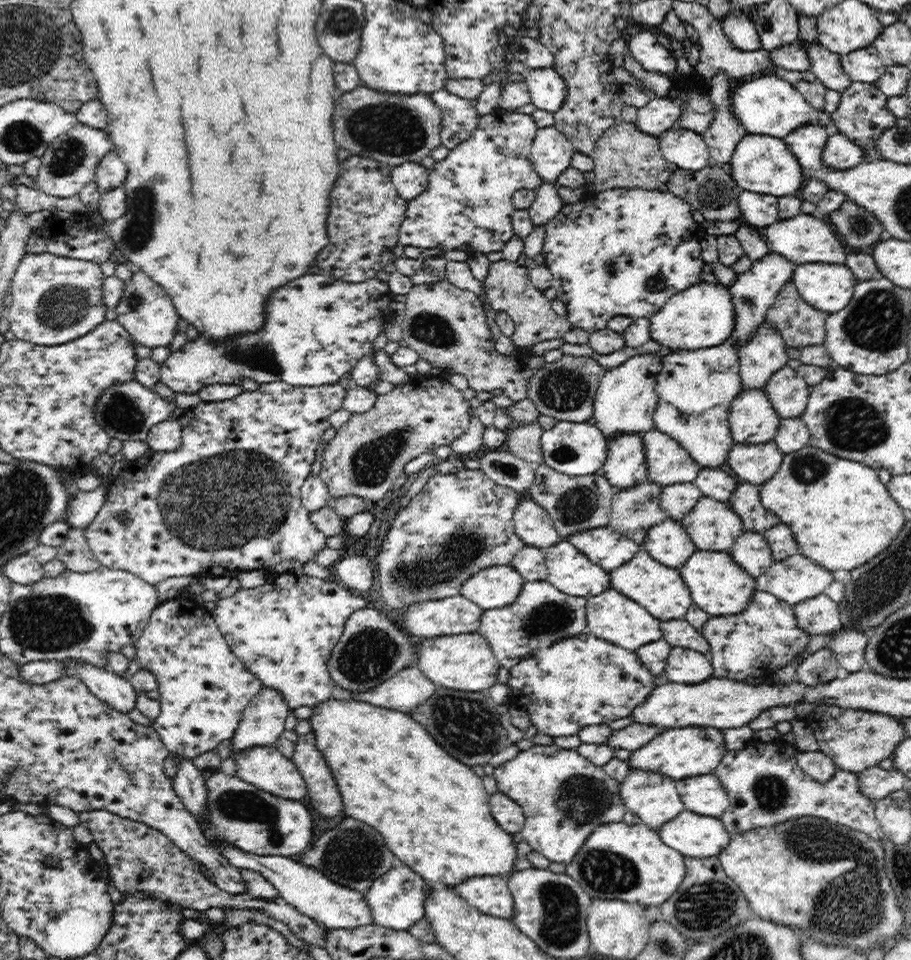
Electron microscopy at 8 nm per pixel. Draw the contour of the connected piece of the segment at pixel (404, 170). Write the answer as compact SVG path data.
M402 163L391 168L391 180L398 195L410 201L426 190L429 182L428 169L422 163Z

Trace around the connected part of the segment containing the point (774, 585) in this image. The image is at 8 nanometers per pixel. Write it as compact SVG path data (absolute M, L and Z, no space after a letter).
M797 554L772 566L755 579L756 588L786 601L791 607L821 595L832 584L832 572Z

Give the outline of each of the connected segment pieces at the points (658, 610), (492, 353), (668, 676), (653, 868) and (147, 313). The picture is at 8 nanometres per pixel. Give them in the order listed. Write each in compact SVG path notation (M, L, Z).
M641 548L634 555L634 558L631 558L626 564L618 566L618 570L610 571L609 577L610 589L614 589L614 591L618 591L630 600L637 602L662 622L683 619L686 611L693 603L691 594L688 592L688 586L680 578L680 572L654 560L644 548Z
M446 278L437 283L416 286L405 295L406 309L399 317L398 323L403 328L403 339L406 346L415 350L419 358L430 362L437 368L447 368L453 374L464 374L469 382L469 387L477 392L493 392L501 390L506 396L516 398L516 402L527 397L528 382L534 369L528 367L528 372L510 372L510 366L504 366L504 354L496 351L494 337L486 323L486 311L482 302L470 290L462 290L448 282Z
M673 647L666 660L664 679L684 685L696 685L713 677L712 663L704 653Z
M610 822L593 830L572 862L566 865L565 873L593 899L623 900L645 908L658 907L682 884L686 876L685 856L665 845L657 829L642 822L637 825Z
M133 269L133 274L124 281L120 303L115 309L117 321L131 334L134 341L154 348L169 346L174 338L180 317L167 292L144 271Z

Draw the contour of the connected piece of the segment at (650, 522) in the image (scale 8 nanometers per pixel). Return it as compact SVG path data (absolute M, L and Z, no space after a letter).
M644 480L615 491L609 526L642 546L648 529L669 516L661 507L663 486Z

